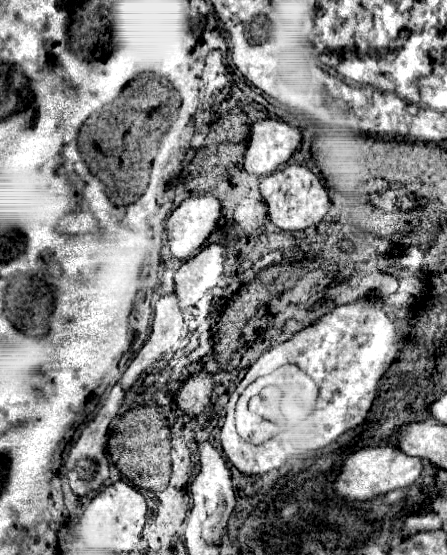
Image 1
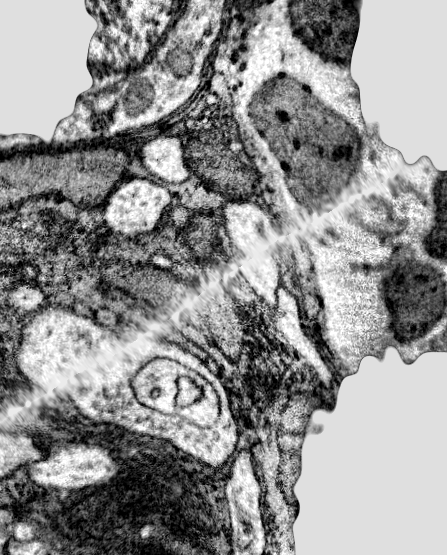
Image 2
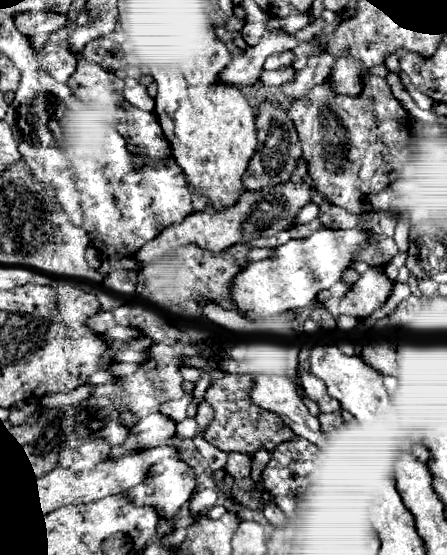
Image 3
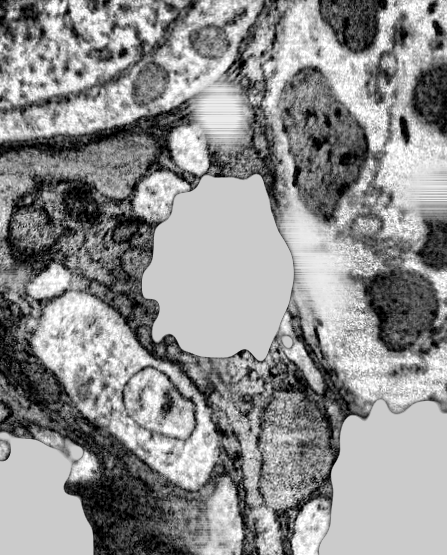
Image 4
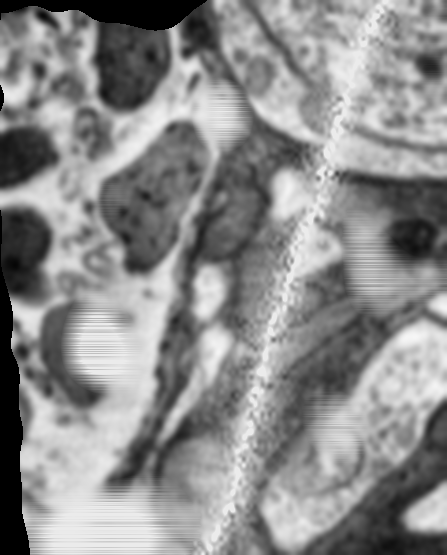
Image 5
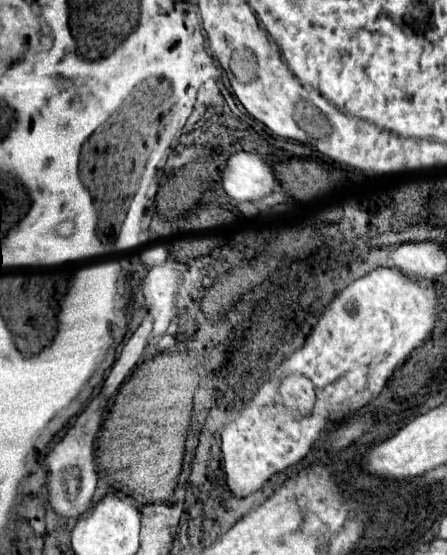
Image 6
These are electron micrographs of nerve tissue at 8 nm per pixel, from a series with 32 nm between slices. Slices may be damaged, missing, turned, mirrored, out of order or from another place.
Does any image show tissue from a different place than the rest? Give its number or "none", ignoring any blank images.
3

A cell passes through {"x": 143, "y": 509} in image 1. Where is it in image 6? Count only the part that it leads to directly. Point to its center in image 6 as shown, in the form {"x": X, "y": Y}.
{"x": 104, "y": 542}

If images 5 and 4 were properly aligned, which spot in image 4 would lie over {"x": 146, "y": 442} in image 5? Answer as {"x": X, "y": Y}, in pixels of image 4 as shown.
{"x": 338, "y": 393}

